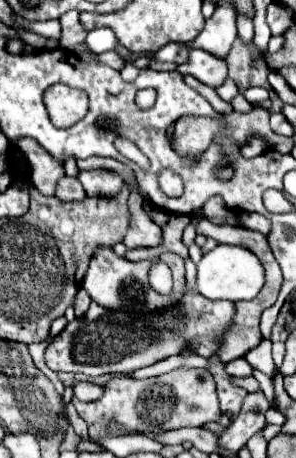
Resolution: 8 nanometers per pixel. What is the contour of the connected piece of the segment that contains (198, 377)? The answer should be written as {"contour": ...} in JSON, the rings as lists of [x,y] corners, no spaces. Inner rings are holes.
{"contour":[[[175,369],[159,377],[149,379],[129,379],[115,377],[105,385],[105,393],[95,403],[83,403],[77,397],[71,401],[77,413],[89,425],[89,437],[109,435],[109,423],[117,423],[127,433],[157,433],[181,427],[201,427],[209,421],[221,419],[219,399],[215,393],[213,375],[207,369]]]}

